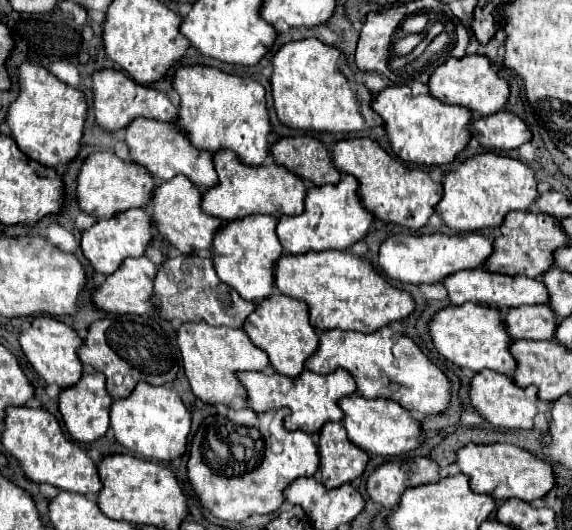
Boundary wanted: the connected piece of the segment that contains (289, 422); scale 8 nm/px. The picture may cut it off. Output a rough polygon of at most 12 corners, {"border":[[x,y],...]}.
{"border":[[342,368],[298,378],[242,372],[254,412],[288,408],[284,428],[320,432],[340,422],[356,392]]}

